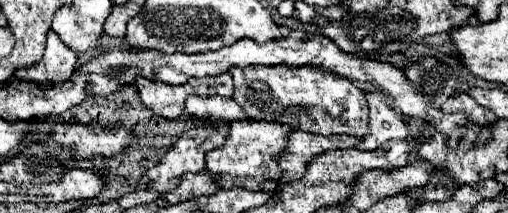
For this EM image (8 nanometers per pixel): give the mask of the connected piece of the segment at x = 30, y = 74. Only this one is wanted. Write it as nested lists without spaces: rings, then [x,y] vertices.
[[[49,31],[45,55],[35,65],[23,69],[23,79],[39,81],[41,85],[51,85],[51,81],[59,83],[75,71],[77,61],[79,55],[67,49],[67,45],[63,45],[63,41],[53,31]]]

